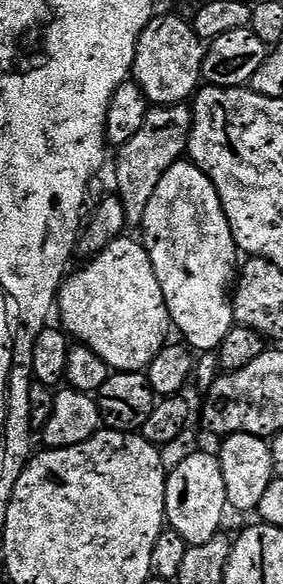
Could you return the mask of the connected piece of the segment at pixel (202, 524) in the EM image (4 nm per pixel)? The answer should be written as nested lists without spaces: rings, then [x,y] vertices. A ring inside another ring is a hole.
[[[197,451],[189,455],[177,468],[168,472],[165,480],[165,517],[170,528],[185,538],[189,545],[198,547],[207,541],[218,538],[221,522],[229,507],[227,485],[224,481],[220,458],[216,454],[208,455]]]

